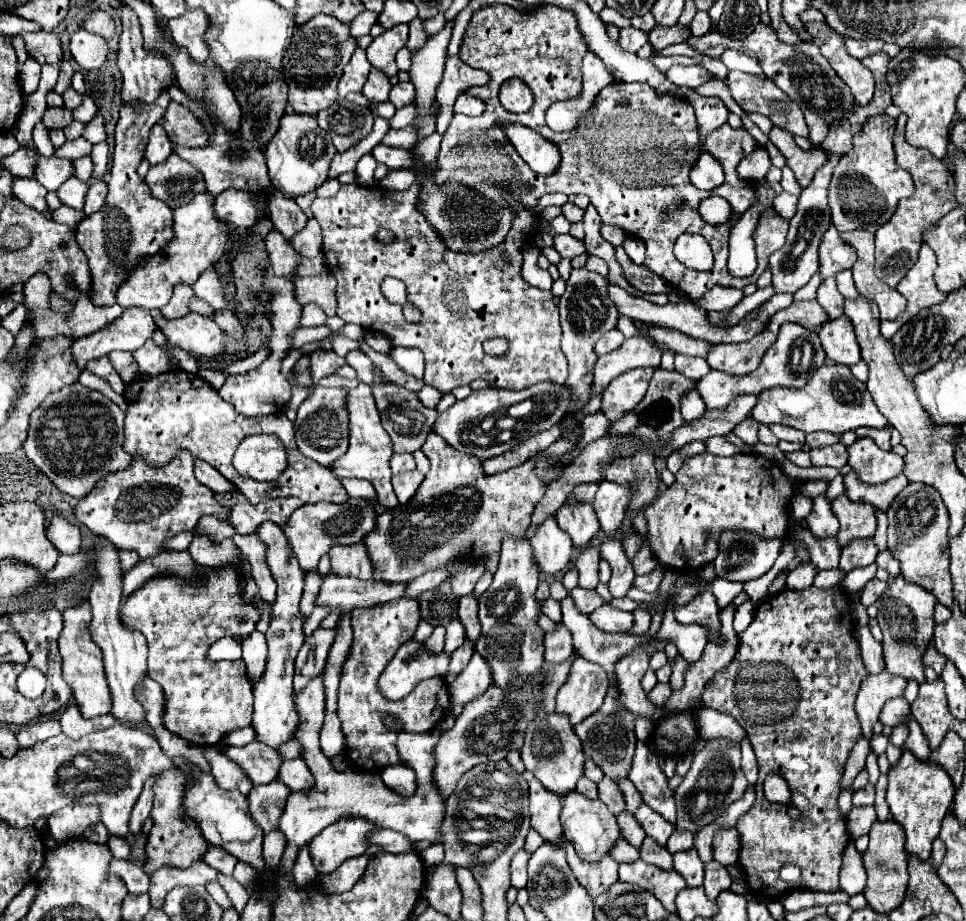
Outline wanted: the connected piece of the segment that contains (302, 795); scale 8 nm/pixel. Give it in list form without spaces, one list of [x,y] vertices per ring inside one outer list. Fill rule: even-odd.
[[[322,674],[316,676],[316,680],[310,680],[310,684],[294,698],[298,714],[300,714],[300,730],[296,730],[294,738],[302,742],[304,746],[304,760],[308,768],[312,770],[316,784],[308,790],[292,792],[292,798],[288,798],[288,806],[280,818],[280,830],[288,838],[288,846],[284,850],[282,862],[280,862],[280,872],[290,872],[298,852],[310,838],[320,834],[326,826],[334,824],[340,818],[366,818],[378,828],[390,828],[400,834],[404,834],[410,842],[418,840],[432,840],[436,834],[440,834],[440,822],[444,818],[444,802],[440,802],[440,794],[428,786],[428,774],[432,774],[432,746],[436,746],[436,738],[440,738],[440,732],[434,728],[432,732],[424,734],[400,734],[397,738],[396,746],[403,763],[411,767],[418,780],[418,790],[414,796],[400,796],[394,794],[380,782],[378,774],[370,772],[334,772],[332,764],[328,758],[322,754],[320,744],[318,744],[318,732],[324,722],[324,710],[326,710],[326,700],[324,700],[324,686],[322,686]]]

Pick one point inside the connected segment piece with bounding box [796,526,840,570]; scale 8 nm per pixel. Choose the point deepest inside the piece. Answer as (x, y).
(824, 555)

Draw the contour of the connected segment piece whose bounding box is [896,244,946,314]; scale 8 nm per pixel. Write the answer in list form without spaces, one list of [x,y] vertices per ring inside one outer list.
[[[922,244],[918,262],[896,286],[896,290],[908,300],[904,314],[918,314],[922,308],[944,302],[946,294],[940,294],[940,290],[936,288],[934,270],[936,270],[936,254],[928,244]]]

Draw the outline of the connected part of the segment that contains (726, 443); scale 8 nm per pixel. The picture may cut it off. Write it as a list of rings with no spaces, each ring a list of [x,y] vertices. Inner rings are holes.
[[[726,436],[708,438],[704,444],[706,444],[706,452],[716,454],[716,456],[734,456],[734,454],[742,454],[742,452],[752,452],[752,448],[734,446]]]

